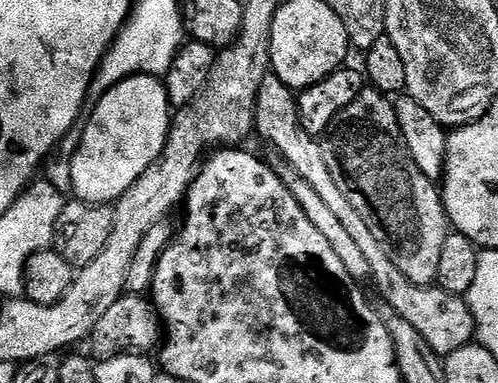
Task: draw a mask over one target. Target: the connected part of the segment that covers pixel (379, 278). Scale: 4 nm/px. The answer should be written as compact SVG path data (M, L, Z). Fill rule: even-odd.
M275 75L264 77L262 87L258 87L255 132L258 137L260 133L262 140L269 141L280 152L279 156L282 160L298 176L306 179L306 183L310 183L310 187L314 187L316 194L330 206L330 211L334 211L334 216L342 222L342 227L346 227L348 234L354 238L366 263L370 263L372 277L374 281L377 281L376 287L384 296L383 300L395 313L402 315L402 319L406 319L406 323L411 323L422 334L422 339L426 339L426 343L436 354L443 359L449 357L454 351L458 351L458 347L473 344L476 337L476 320L467 300L458 295L450 295L450 291L439 287L425 287L418 283L410 283L410 279L406 279L406 275L402 275L402 271L398 271L398 267L394 267L394 263L390 259L390 255L386 255L382 243L378 243L378 239L374 239L374 234L371 233L370 227L366 227L362 215L358 215L358 211L354 211L354 207L350 207L346 195L342 195L338 183L334 183L329 169L326 168L326 159L322 159L320 141L312 137L310 131L306 131L306 127L302 127L297 94Z

